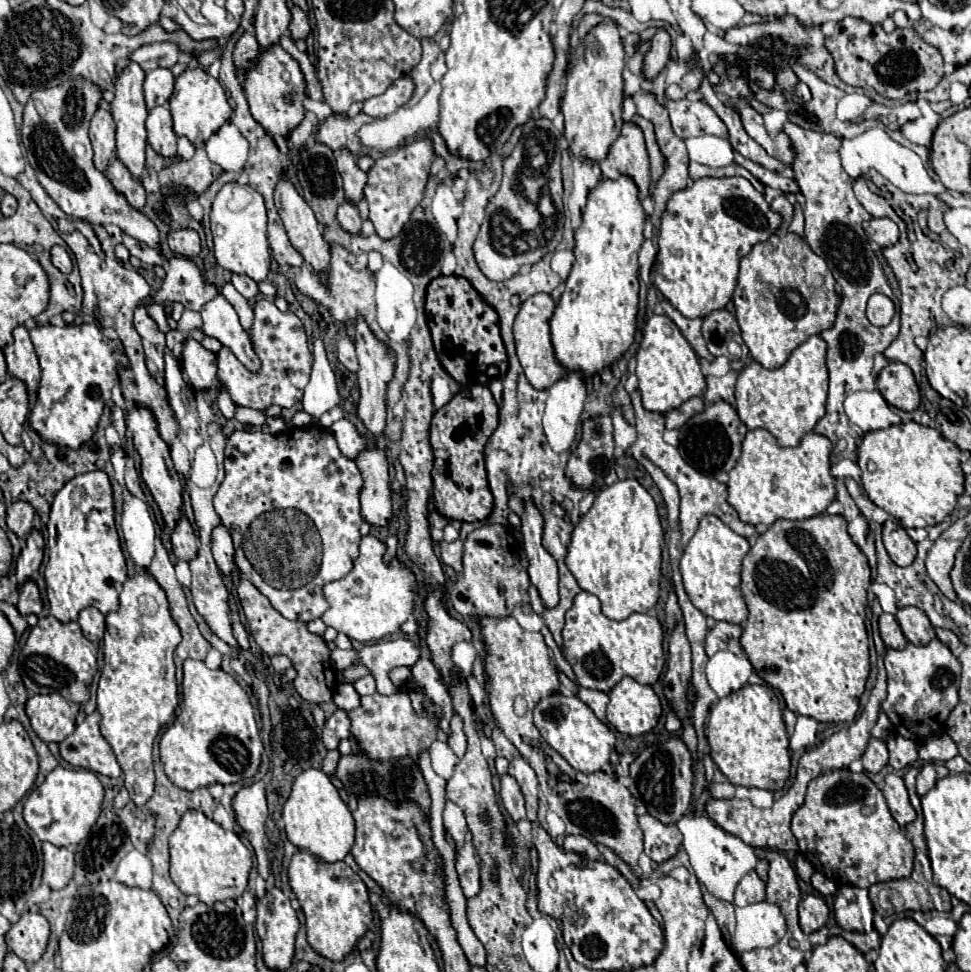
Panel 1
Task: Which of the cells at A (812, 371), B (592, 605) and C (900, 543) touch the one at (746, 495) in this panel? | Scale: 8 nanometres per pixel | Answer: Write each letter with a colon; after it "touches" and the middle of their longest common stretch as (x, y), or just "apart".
A: touches (775, 437)
B: apart
C: apart

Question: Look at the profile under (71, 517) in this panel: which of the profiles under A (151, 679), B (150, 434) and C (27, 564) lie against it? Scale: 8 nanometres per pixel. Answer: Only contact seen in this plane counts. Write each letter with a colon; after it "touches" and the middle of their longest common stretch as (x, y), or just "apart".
A: touches (118, 598)
B: apart
C: touches (45, 547)

